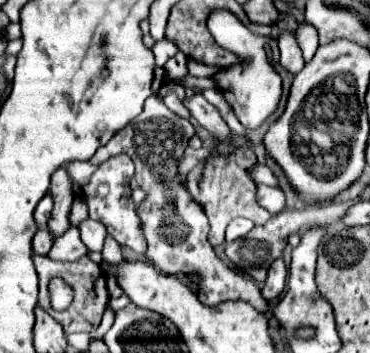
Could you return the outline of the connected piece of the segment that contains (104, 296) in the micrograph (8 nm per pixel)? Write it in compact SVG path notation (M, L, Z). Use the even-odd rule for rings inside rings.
M34 254L34 266L36 266L36 272L40 276L38 306L44 308L44 312L48 312L50 316L54 316L54 320L62 324L66 334L70 334L70 332L94 332L100 326L102 314L104 314L104 310L108 306L108 300L110 300L108 298L108 288L106 288L106 276L104 276L102 268L96 262L92 262L88 256L82 256L80 260L74 260L74 262L64 262L64 260L52 260L50 256L40 256L40 254ZM54 276L64 278L74 288L74 302L64 312L54 312L50 308L48 282Z

